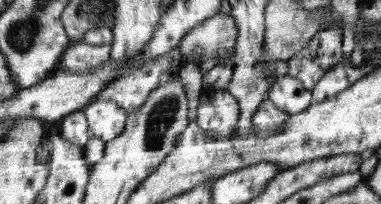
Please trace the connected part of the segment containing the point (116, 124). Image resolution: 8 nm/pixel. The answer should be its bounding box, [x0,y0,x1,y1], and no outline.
[83,100,127,143]

